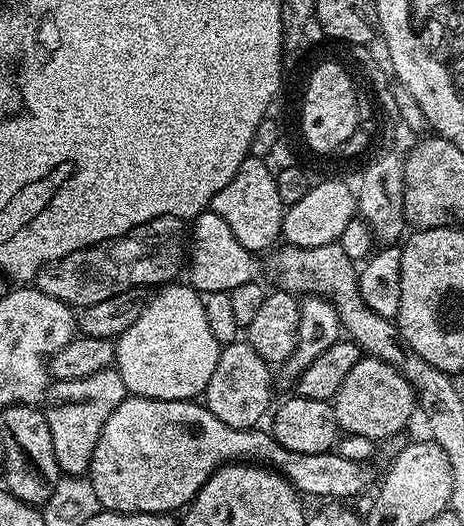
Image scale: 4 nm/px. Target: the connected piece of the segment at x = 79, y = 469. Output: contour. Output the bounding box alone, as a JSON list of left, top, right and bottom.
[43,367,126,476]

